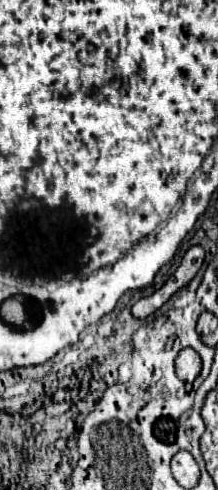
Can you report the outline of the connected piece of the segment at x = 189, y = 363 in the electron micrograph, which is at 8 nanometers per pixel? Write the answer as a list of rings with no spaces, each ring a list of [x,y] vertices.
[[[182,349],[176,357],[176,375],[182,381],[194,381],[200,373],[202,361],[194,349]]]

